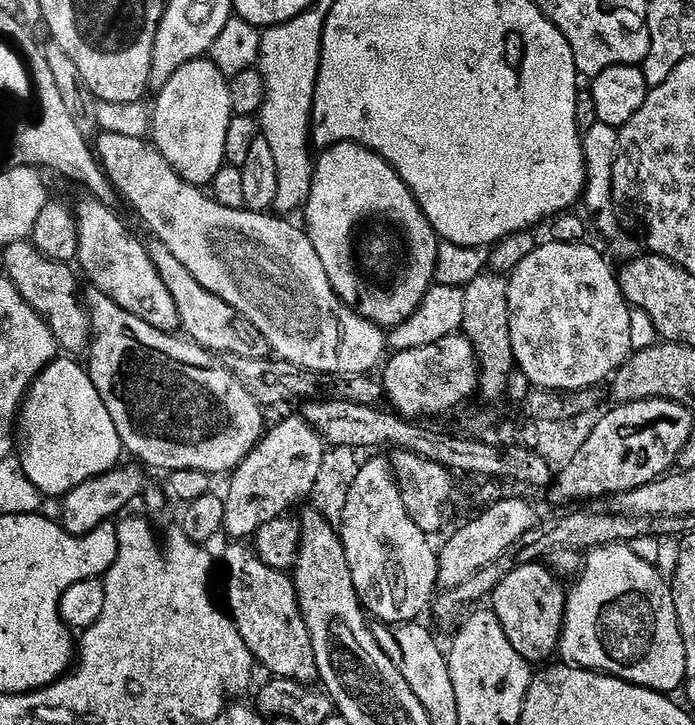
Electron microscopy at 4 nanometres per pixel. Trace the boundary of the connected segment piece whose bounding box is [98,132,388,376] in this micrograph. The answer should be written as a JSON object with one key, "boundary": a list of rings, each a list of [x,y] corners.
{"boundary":[[[107,132],[101,135],[101,137],[100,148],[98,144],[98,159],[104,173],[112,181],[112,187],[116,189],[122,200],[125,200],[144,219],[145,226],[156,235],[155,239],[159,243],[164,244],[166,250],[170,250],[170,254],[174,254],[174,258],[178,258],[178,262],[182,262],[182,266],[186,266],[186,270],[190,270],[190,274],[194,274],[194,278],[198,278],[198,282],[202,282],[202,286],[206,286],[206,290],[210,290],[215,296],[222,298],[222,302],[234,306],[236,312],[242,313],[268,339],[273,353],[279,359],[290,362],[299,368],[310,370],[311,372],[331,372],[342,376],[369,375],[375,373],[374,370],[376,367],[379,369],[385,363],[387,357],[386,348],[388,349],[385,342],[385,333],[381,329],[378,329],[377,325],[357,316],[351,309],[345,308],[343,301],[336,295],[329,275],[326,274],[326,266],[322,264],[322,258],[318,256],[318,250],[314,250],[312,239],[308,237],[308,233],[303,227],[295,228],[294,225],[287,224],[284,220],[279,220],[279,218],[284,219],[279,215],[276,215],[277,217],[268,216],[272,214],[265,214],[260,210],[244,211],[242,209],[227,208],[220,204],[214,195],[205,191],[203,187],[191,184],[182,179],[172,163],[160,153],[160,149],[156,147],[155,143],[149,142],[147,139],[126,138],[122,134],[114,134],[113,132]]]}

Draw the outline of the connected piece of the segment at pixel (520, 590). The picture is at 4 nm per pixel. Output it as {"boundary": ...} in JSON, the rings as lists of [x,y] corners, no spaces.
{"boundary":[[[543,563],[520,564],[513,567],[501,580],[494,593],[494,611],[504,628],[510,646],[529,665],[537,666],[552,655],[557,655],[561,637],[564,635],[564,614],[566,611],[566,588],[554,575],[551,567]]]}

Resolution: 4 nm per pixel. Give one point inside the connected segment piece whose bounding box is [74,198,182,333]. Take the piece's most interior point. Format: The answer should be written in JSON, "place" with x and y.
{"place":[111,257]}

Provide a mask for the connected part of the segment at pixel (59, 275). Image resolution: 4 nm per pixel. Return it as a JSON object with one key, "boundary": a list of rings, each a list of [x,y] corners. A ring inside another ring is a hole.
{"boundary":[[[21,242],[19,244],[10,244],[3,249],[4,264],[8,267],[6,272],[7,279],[12,281],[15,288],[20,291],[22,298],[34,311],[43,316],[44,321],[50,326],[50,330],[56,338],[56,343],[65,353],[76,354],[72,352],[89,351],[92,342],[92,317],[90,315],[89,305],[86,300],[80,297],[80,284],[76,281],[73,270],[67,264],[59,264],[50,258],[46,258],[36,249],[36,245],[31,242]]]}

